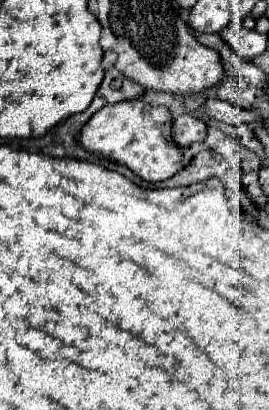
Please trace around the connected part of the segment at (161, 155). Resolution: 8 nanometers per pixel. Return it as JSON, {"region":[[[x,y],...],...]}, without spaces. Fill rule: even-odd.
{"region":[[[132,99],[132,101],[122,101],[118,105],[102,107],[102,111],[92,115],[90,123],[86,123],[80,135],[80,143],[86,151],[108,157],[120,165],[126,165],[138,177],[152,183],[174,177],[184,167],[180,147],[190,147],[192,143],[204,139],[206,139],[206,123],[202,119],[186,113],[180,115],[172,125],[172,113],[168,107],[150,105],[142,99]]]}

